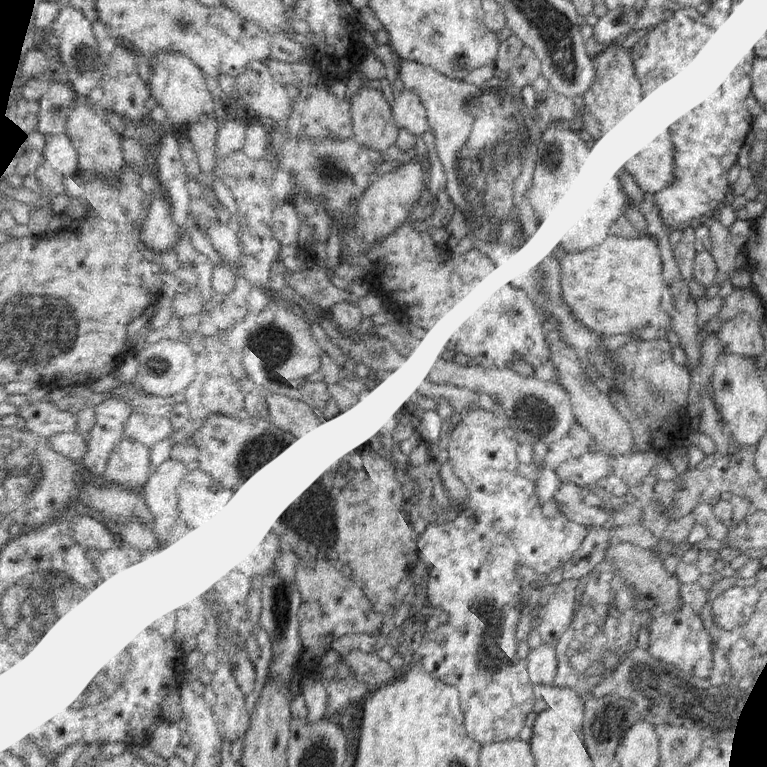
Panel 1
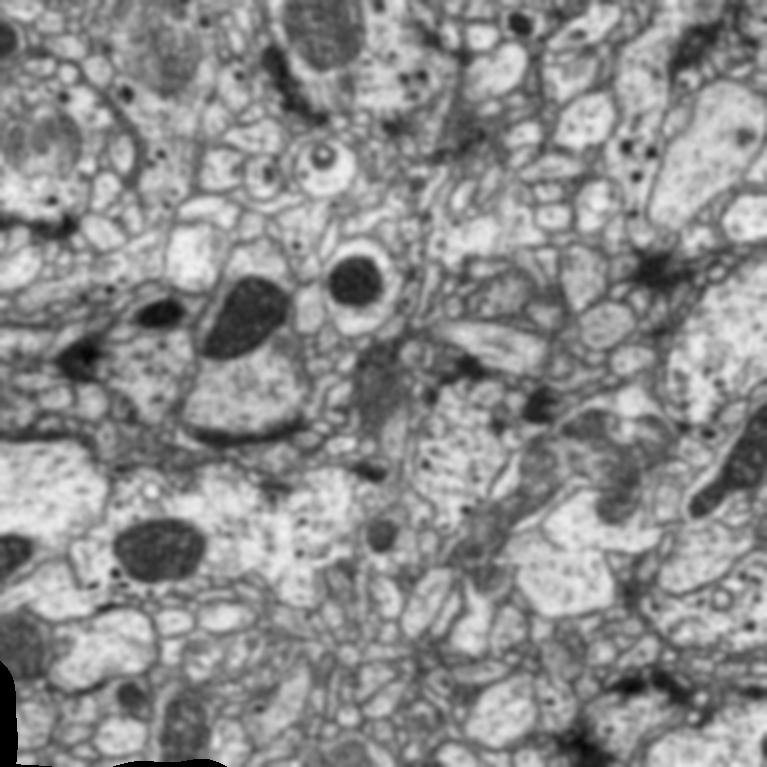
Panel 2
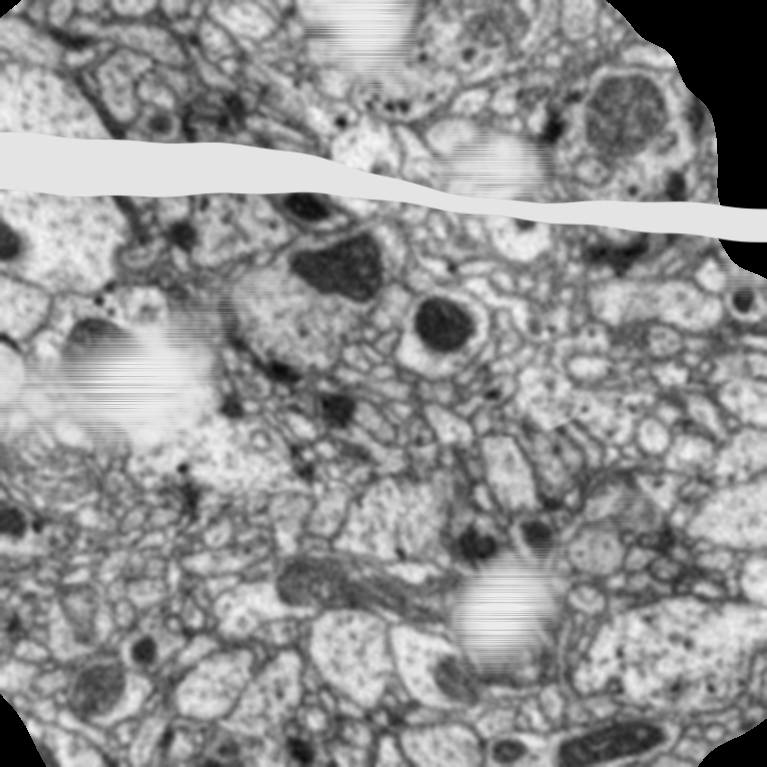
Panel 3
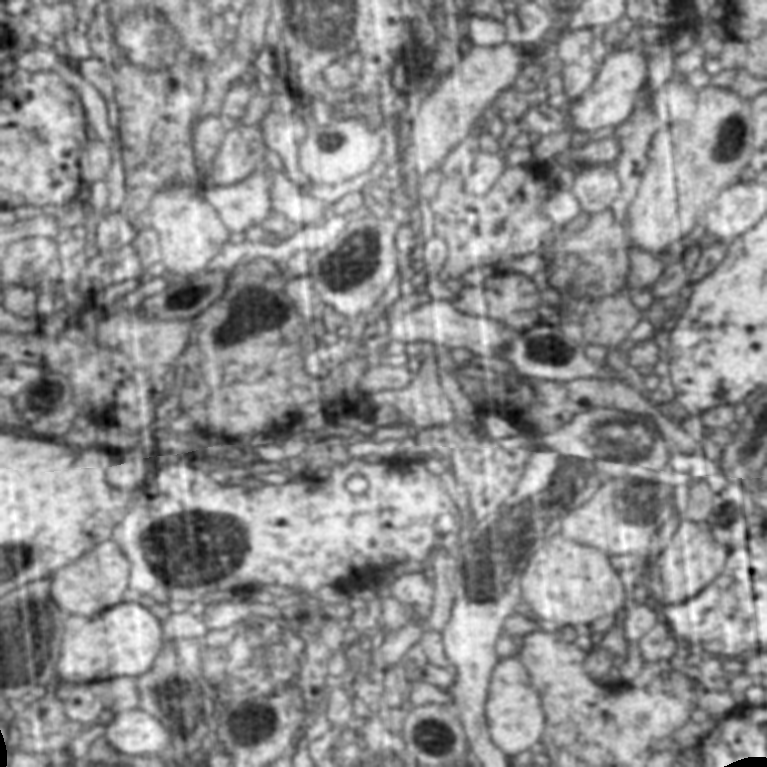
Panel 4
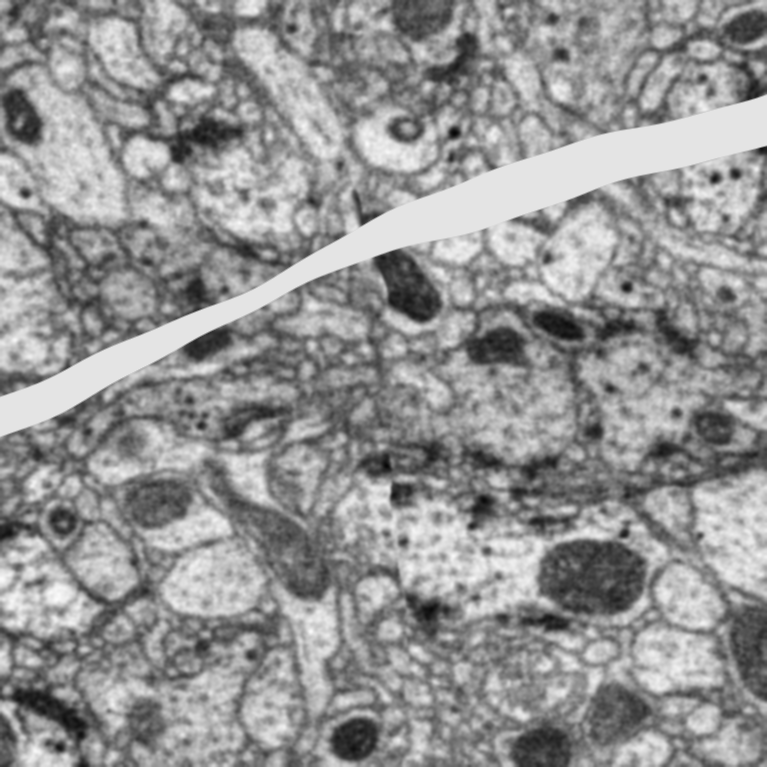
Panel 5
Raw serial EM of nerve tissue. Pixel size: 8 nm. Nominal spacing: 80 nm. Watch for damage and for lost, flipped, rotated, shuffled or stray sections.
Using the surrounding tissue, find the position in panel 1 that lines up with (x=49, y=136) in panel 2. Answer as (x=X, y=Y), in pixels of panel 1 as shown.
(x=40, y=605)

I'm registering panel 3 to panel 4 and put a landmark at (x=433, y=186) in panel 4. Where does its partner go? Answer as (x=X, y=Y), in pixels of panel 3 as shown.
(x=561, y=336)

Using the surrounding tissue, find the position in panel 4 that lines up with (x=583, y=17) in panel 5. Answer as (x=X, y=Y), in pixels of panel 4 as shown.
(x=159, y=27)

